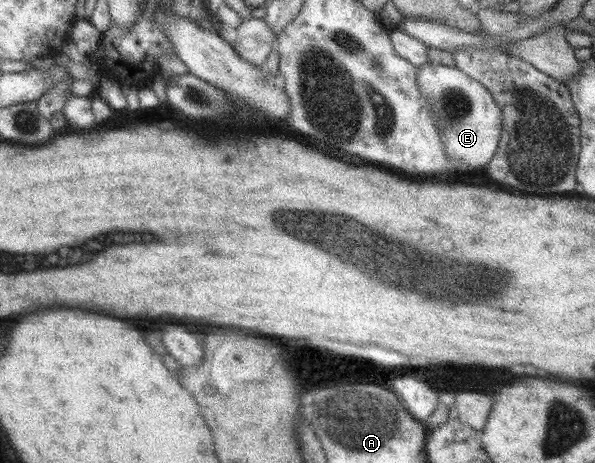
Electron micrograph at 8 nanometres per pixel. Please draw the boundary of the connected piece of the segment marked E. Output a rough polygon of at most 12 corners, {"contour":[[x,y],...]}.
{"contour":[[417,66],[447,158],[486,166],[502,132],[487,88],[456,67]]}

